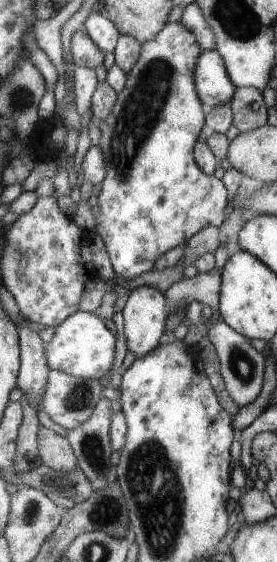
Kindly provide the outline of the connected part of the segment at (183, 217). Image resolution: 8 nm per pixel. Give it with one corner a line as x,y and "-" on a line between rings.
166,23
165,27
162,27
161,31
158,31
157,35
154,35
150,40
144,41
141,44
140,57
134,66
125,73
125,83
122,90
115,96
112,108
108,113
108,116
99,123
95,123
100,130
100,139
98,139
97,147
100,149
102,155
103,167
105,170
104,178
100,183
100,191
98,191
98,204
100,212
97,213
94,218
95,225
93,230
100,236
102,242
104,242
104,250
110,260
110,265
114,271
116,281
132,280
146,274
154,269
154,261
168,249
176,247
176,245
184,244
190,237
197,234
207,226
215,226
218,228
222,224
224,219
224,207
226,207
226,187
222,185
220,179
216,179
212,174
206,175
200,168
197,167
197,163
192,159
192,147
195,147
198,139
198,133
202,129
202,105
198,100
196,92
193,87
193,68
194,63
197,62
198,55
201,55
202,49
197,47
193,36
186,31
186,29
179,23

